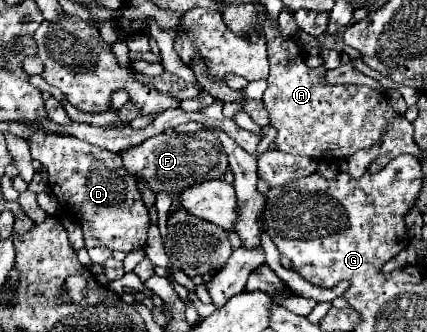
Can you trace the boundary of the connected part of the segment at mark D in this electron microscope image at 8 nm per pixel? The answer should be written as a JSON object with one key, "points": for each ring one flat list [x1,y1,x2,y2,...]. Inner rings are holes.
{"points":[[44,128,30,134,28,144,32,158,36,158,48,172,48,188,58,198,64,212,72,216,82,232,86,248,106,246,110,250,132,252,146,246,148,210,138,190,136,178,126,174,122,158,116,152,88,144,76,136,48,132]]}

